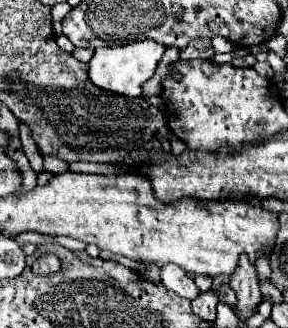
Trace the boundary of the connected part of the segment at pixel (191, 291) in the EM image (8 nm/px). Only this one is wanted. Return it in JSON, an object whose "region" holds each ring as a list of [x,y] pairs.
{"region":[[[164,264],[160,270],[160,278],[168,290],[180,294],[182,298],[192,300],[198,294],[198,286],[194,284],[194,280],[176,264]]]}

